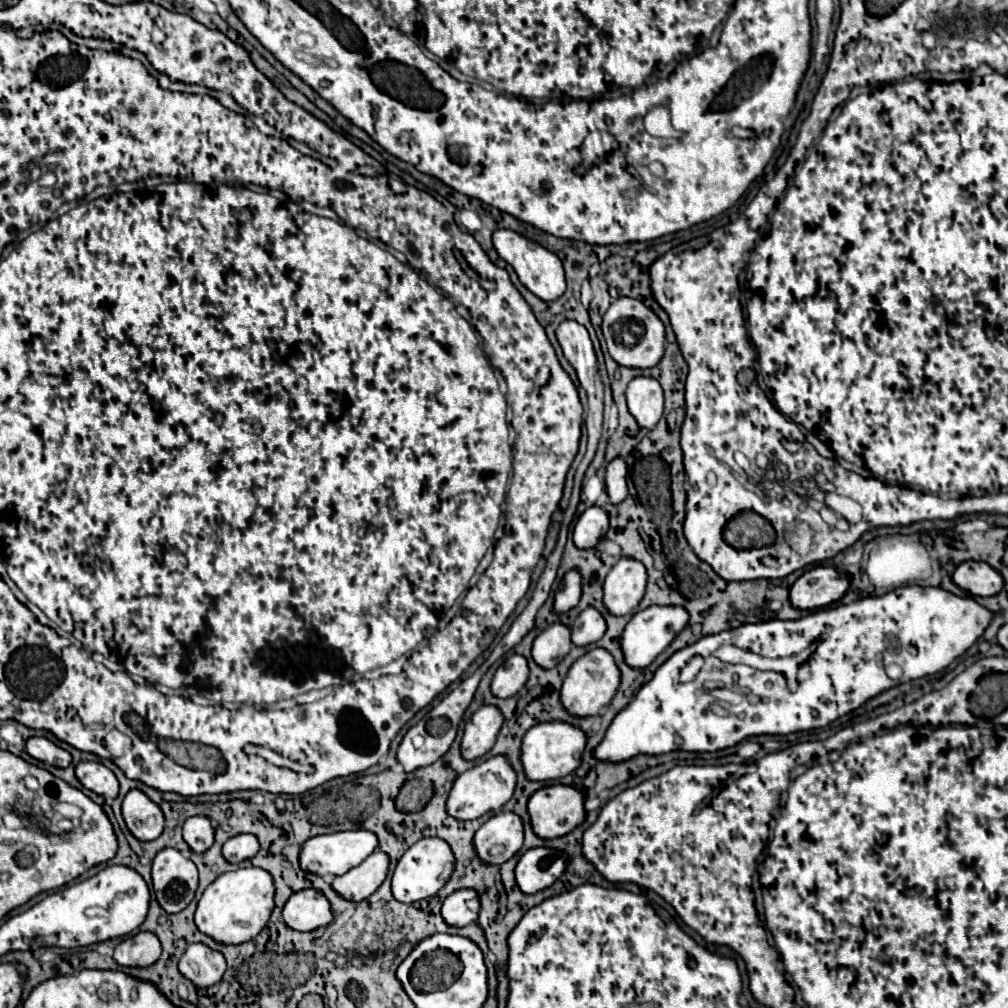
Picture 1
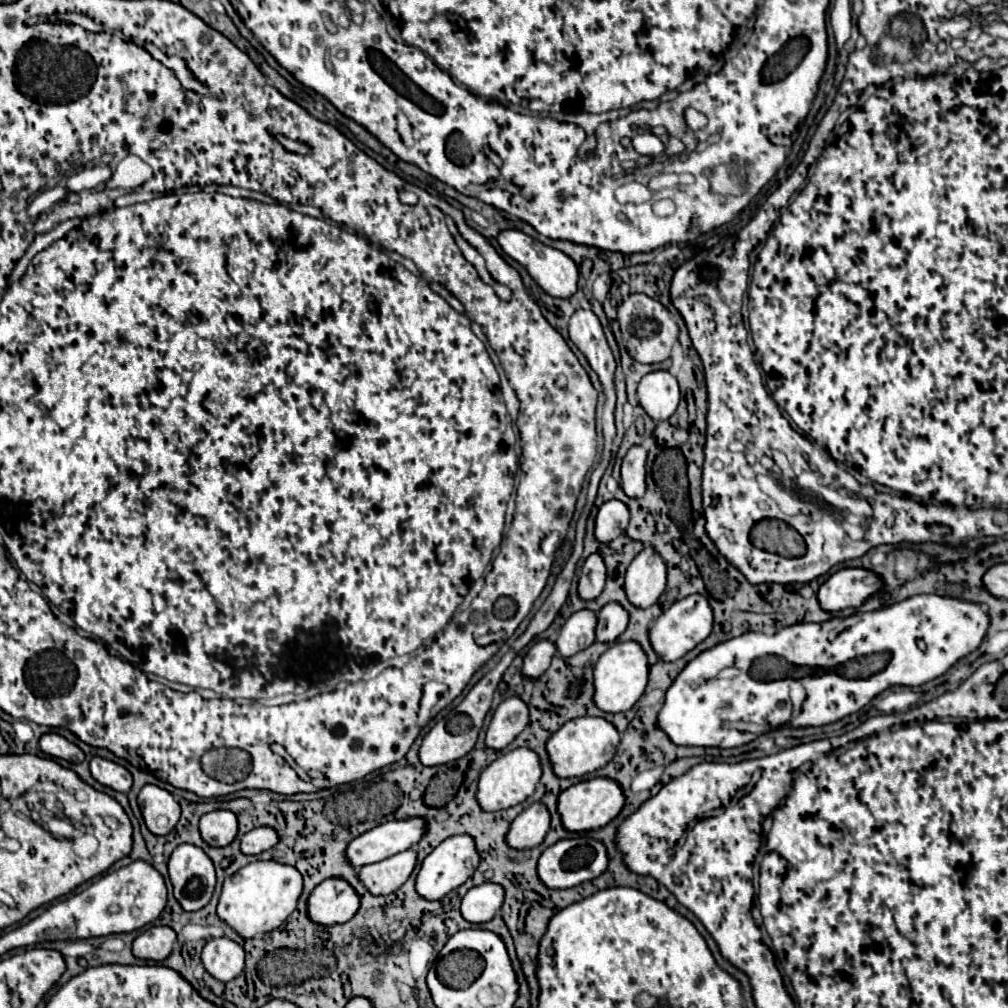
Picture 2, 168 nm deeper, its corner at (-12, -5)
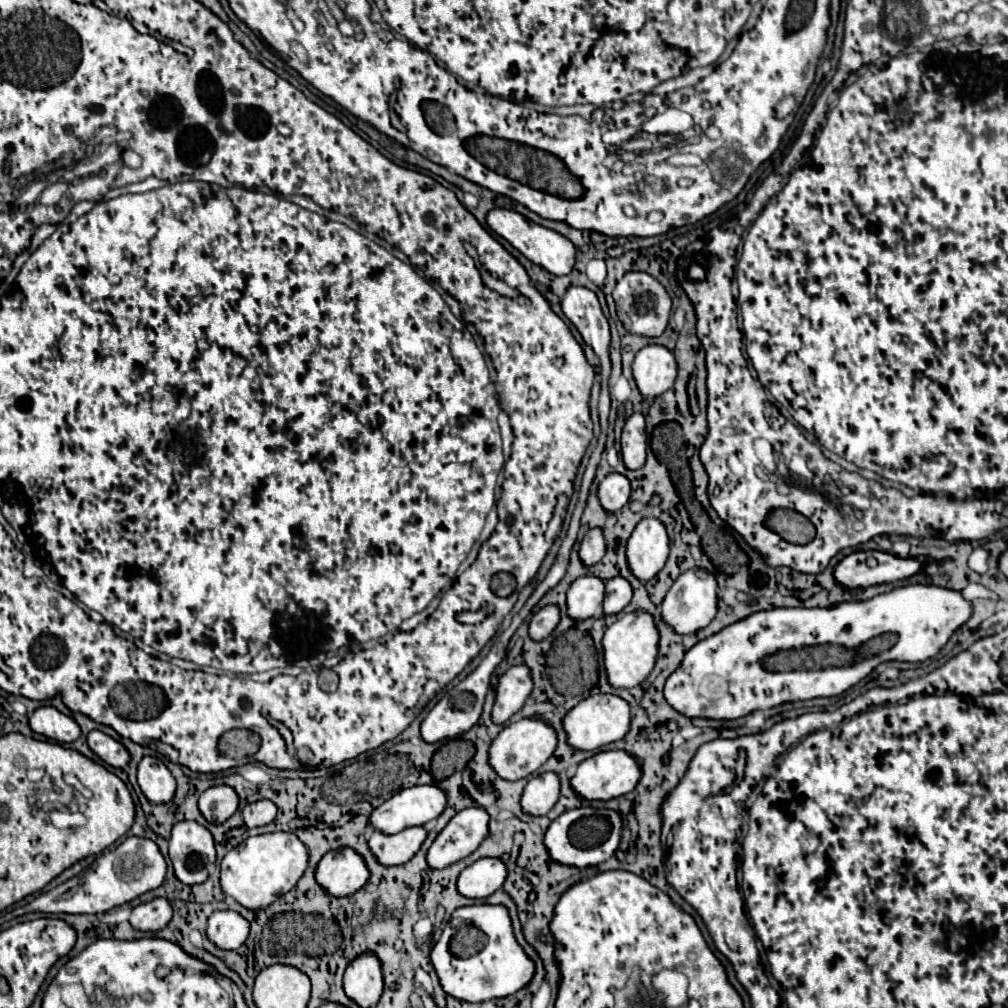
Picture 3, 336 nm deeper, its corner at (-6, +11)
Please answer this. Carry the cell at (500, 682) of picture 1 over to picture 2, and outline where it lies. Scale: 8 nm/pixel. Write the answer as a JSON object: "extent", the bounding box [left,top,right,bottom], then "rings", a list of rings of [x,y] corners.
{"extent":[524,640,556,676],"rings":[[[538,640],[524,656],[524,676],[540,676],[548,670],[552,656],[556,654],[554,640]]]}

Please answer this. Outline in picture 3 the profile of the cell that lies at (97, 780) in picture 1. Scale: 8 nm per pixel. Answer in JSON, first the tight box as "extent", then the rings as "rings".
{"extent":[88,730,130,768],"rings":[[[92,730],[88,734],[88,746],[102,762],[110,764],[112,768],[124,768],[128,764],[128,760],[130,760],[128,750],[120,742],[116,742],[114,738],[110,738],[104,732]]]}

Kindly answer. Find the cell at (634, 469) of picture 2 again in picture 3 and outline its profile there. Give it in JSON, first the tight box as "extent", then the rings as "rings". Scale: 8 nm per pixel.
{"extent":[622,412,646,470],"rings":[[[634,412],[622,430],[622,460],[624,466],[628,470],[638,470],[642,468],[644,460],[646,460],[646,424],[644,424],[644,416],[642,412]]]}

